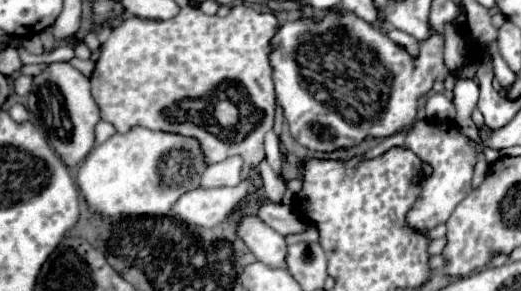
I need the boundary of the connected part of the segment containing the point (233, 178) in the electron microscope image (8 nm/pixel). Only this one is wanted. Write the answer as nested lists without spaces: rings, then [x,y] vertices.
[[[241,157],[225,159],[217,165],[211,165],[201,175],[201,187],[233,187],[241,181]]]

